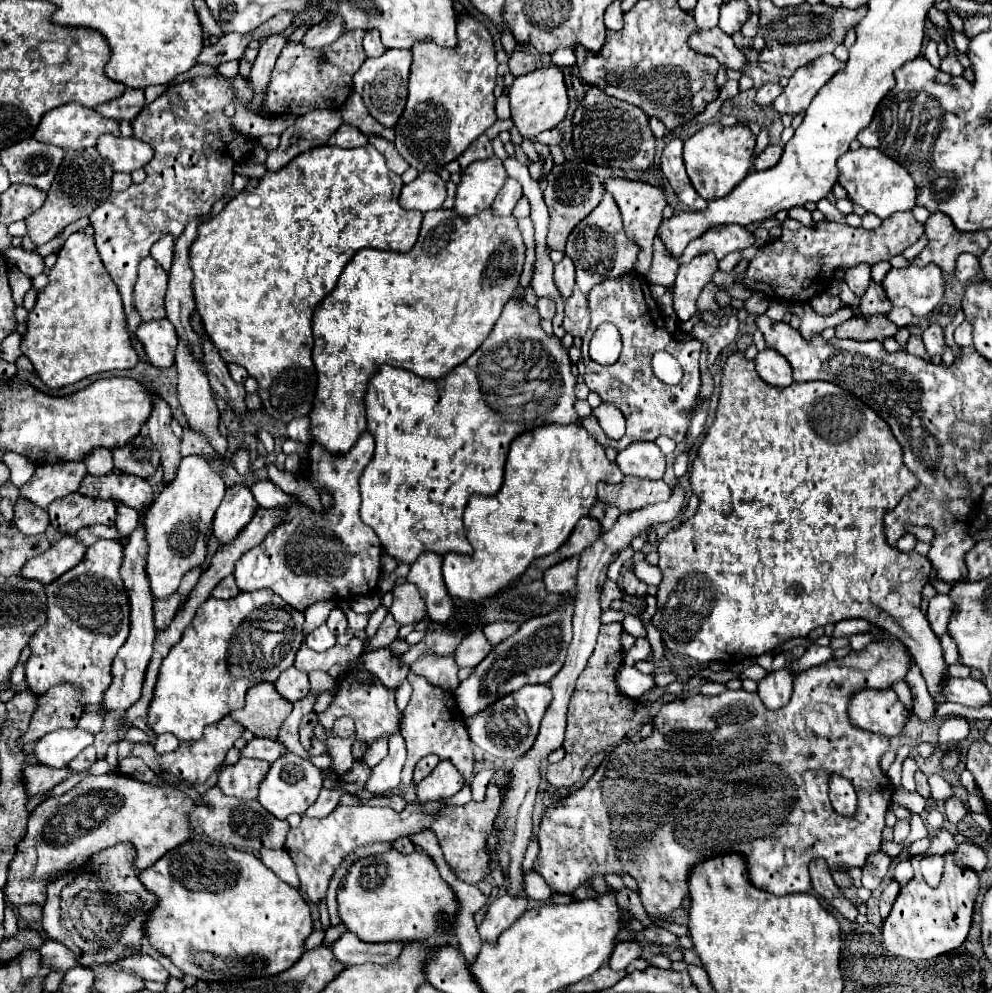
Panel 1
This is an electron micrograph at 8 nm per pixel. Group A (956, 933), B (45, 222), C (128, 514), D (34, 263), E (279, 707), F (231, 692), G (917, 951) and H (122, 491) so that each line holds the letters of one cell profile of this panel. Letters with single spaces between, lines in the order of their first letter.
A G
B
C
D
E
F
H

